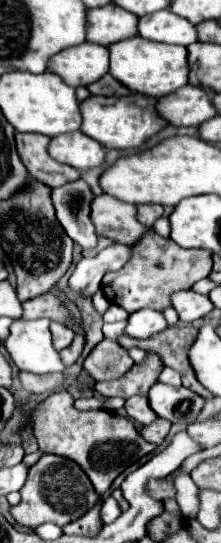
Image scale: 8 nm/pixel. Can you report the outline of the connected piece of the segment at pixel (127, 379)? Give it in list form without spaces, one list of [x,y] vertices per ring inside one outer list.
[[[147,352],[145,360],[135,364],[125,376],[111,382],[97,382],[95,390],[103,396],[121,396],[125,400],[131,396],[147,396],[147,390],[157,382],[163,368],[163,360],[157,354]]]

